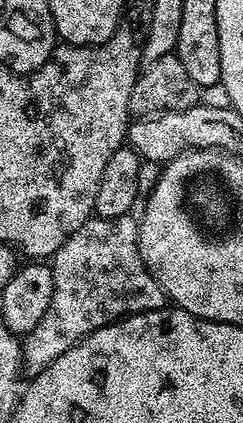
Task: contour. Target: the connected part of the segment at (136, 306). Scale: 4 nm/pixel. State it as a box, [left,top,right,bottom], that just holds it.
[21,215,168,378]

